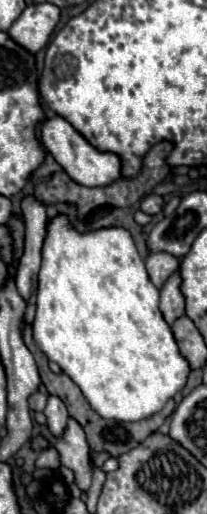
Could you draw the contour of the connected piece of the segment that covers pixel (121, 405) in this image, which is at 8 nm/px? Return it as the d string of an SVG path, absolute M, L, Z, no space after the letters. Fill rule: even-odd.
M64 213L48 221L32 329L38 347L72 377L92 409L104 419L140 421L158 413L184 387L190 373L188 361L180 355L172 329L158 309L158 289L150 283L146 265L136 251L130 231L124 227L80 233Z

